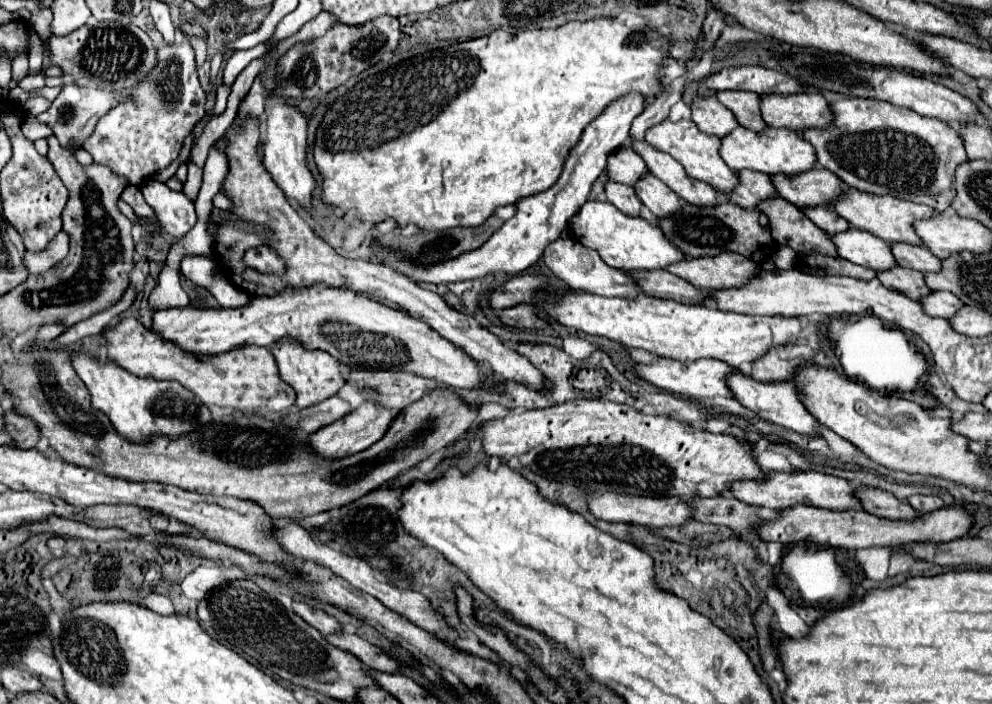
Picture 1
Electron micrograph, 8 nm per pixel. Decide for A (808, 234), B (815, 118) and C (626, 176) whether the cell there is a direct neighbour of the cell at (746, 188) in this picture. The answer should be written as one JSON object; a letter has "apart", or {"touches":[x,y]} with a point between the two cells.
{"A":{"touches":[766,200]},"B":"apart","C":"apart"}

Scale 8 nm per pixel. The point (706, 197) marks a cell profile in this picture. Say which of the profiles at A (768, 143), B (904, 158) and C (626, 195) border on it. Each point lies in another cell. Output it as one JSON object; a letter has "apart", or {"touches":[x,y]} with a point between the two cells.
{"A":"apart","B":"apart","C":"apart"}

